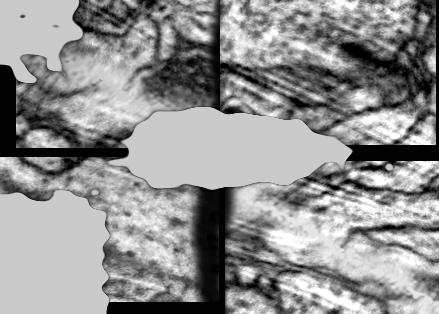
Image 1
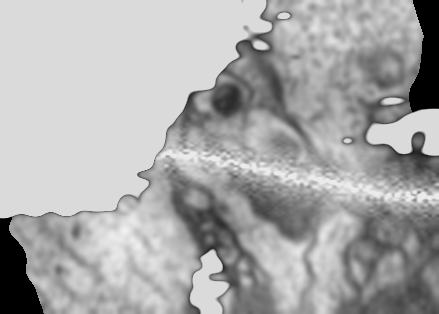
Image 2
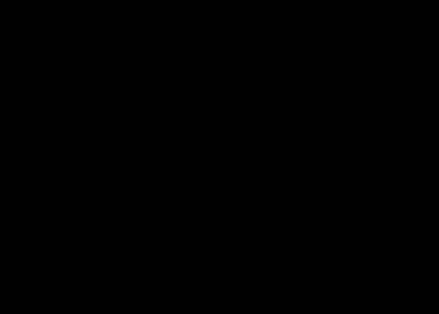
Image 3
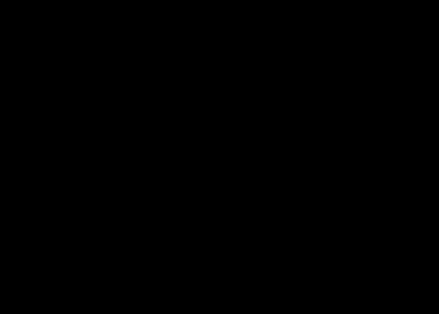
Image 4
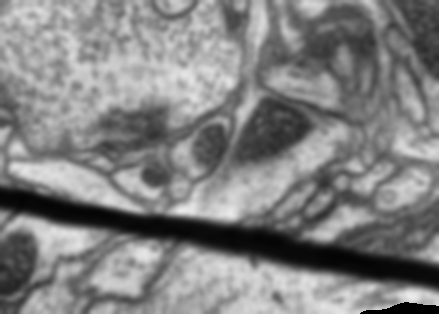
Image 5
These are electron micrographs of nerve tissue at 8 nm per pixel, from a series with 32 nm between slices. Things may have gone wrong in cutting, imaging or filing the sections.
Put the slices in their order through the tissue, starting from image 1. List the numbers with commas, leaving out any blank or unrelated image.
1, 2, 5

